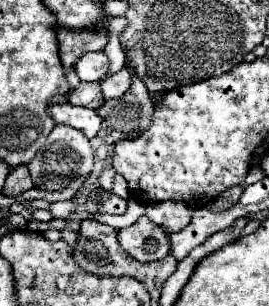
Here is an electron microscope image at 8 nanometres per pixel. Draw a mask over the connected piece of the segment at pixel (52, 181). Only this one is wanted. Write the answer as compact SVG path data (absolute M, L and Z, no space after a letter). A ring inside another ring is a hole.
M57 124L47 136L43 150L35 154L35 158L29 162L27 168L29 168L29 176L33 178L35 188L45 190L45 192L57 192L57 190L65 190L75 178L87 176L93 170L93 158L95 158L93 148L79 130L65 124Z

